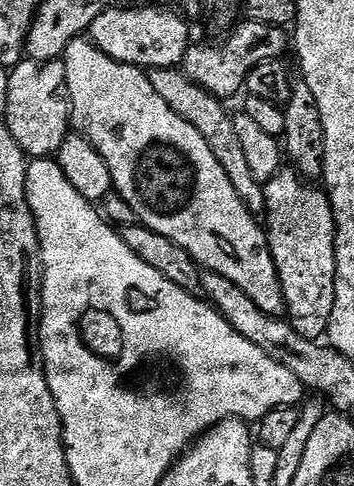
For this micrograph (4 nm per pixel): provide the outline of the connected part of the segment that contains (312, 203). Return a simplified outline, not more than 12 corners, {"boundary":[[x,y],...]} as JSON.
{"boundary":[[293,169],[265,183],[285,318],[321,340],[336,301],[330,196]]}

